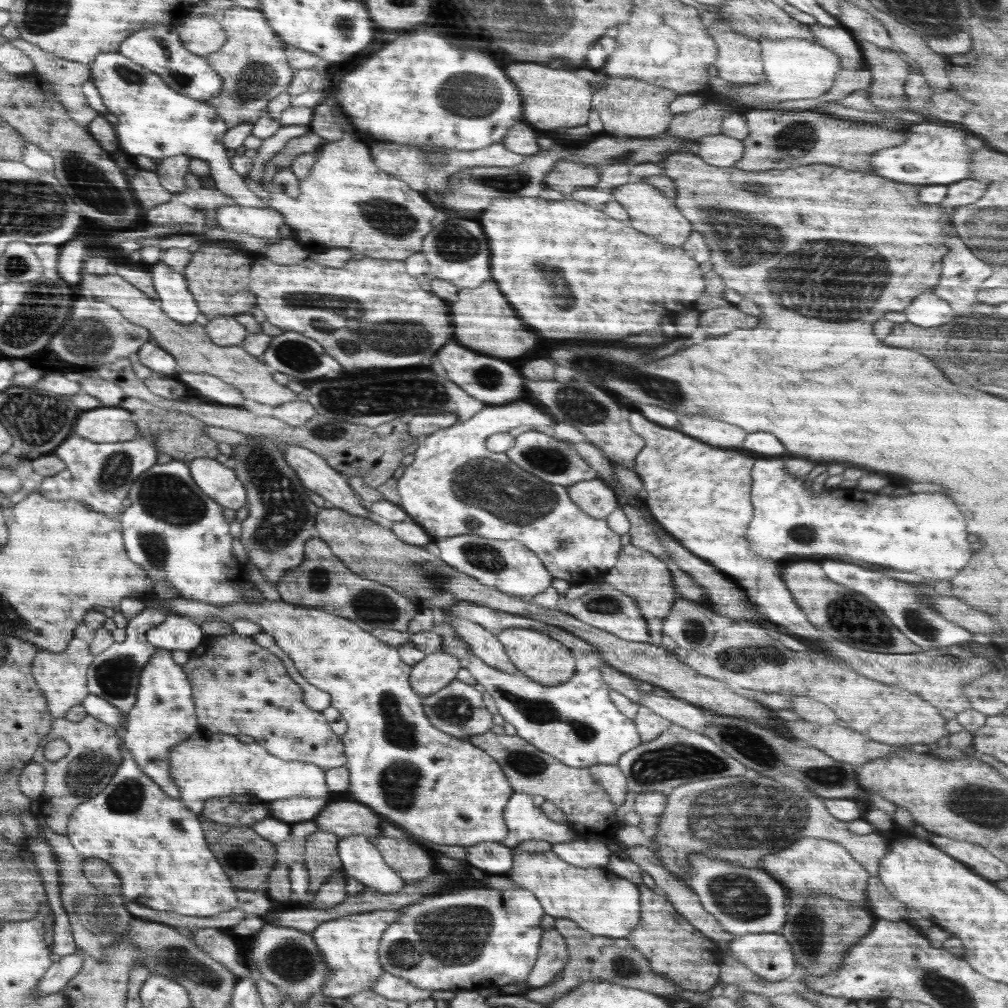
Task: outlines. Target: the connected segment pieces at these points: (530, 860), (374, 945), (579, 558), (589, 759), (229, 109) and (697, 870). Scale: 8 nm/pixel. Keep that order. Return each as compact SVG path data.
M515 851L512 870L507 875L516 881L522 889L529 890L543 906L545 914L557 918L576 920L576 924L594 936L610 938L628 938L641 917L641 896L637 884L626 878L620 878L610 872L608 866L602 868L578 868L568 864L552 851L527 852Z
M382 909L349 914L342 918L327 920L317 926L311 933L312 939L316 943L317 950L321 952L325 966L329 968L329 979L321 988L321 992L327 997L339 999L371 990L371 986L385 971L378 956L379 940L382 939L386 928L400 917L399 910Z
M514 402L486 406L470 420L457 422L423 438L414 453L414 462L406 467L404 474L398 479L398 494L402 498L400 507L410 520L438 538L476 534L492 540L512 538L522 544L528 544L525 547L536 552L554 578L562 578L570 584L577 585L605 577L607 571L616 564L622 550L620 535L606 526L606 519L592 518L580 510L569 499L567 487L545 482L514 462L495 462L496 454L486 448L485 442L489 436L499 432L508 433L511 428L520 425L557 426L557 423L550 413L542 412L528 402Z
M473 655L467 660L466 667L476 682L480 686L484 686L484 692L495 700L497 713L502 716L505 722L515 726L518 736L526 739L542 752L554 756L566 766L582 768L595 764L616 765L617 760L625 752L636 748L641 743L634 721L624 716L612 702L609 695L611 688L604 682L598 667L587 672L576 671L574 676L557 685L540 684L522 674L520 670L516 674L502 672L497 668L488 666L483 660Z
M234 4L224 10L220 24L227 41L218 52L209 54L205 59L222 77L221 93L204 101L216 107L218 116L230 129L244 122L256 122L268 102L287 90L295 70L287 61L284 42L273 31L259 8L248 9Z
M702 853L690 855L691 889L699 896L702 906L722 926L722 932L742 937L758 933L779 932L788 913L784 902L788 900L782 885L764 869L740 868L724 860L712 860Z

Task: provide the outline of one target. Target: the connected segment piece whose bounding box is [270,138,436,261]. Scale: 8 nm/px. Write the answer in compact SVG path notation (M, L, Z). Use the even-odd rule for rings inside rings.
M338 140L334 144L326 144L318 154L316 164L306 180L300 180L300 196L289 197L284 193L271 196L270 207L284 217L285 224L296 230L302 244L310 250L323 250L318 246L352 250L354 254L364 254L374 259L403 261L411 254L421 250L423 238L432 230L432 218L436 216L436 207L418 191L410 190L405 182L378 170L374 164L370 150L366 144L356 140Z

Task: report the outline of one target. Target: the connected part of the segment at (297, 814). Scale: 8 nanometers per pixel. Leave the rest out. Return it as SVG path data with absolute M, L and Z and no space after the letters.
M291 797L288 799L264 801L271 817L284 823L312 821L328 805L328 797Z

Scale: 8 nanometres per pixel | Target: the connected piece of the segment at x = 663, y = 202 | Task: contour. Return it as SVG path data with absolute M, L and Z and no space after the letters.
M632 179L630 182L617 186L610 191L612 198L616 202L620 202L630 216L630 226L636 228L638 232L652 236L654 240L660 240L662 244L682 246L693 231L690 230L691 222L681 213L674 200L666 197L662 191L646 181L638 182L638 180Z

